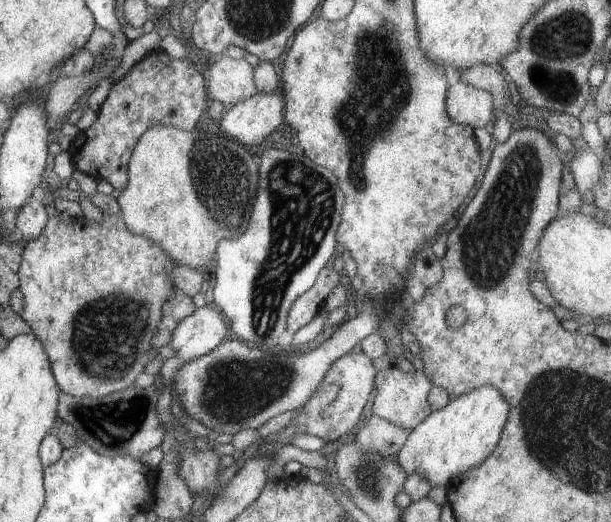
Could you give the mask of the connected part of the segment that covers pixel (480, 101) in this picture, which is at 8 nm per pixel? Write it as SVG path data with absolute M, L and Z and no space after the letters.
M461 81L446 92L446 115L455 124L468 124L472 129L485 127L493 120L494 102L486 90L471 88Z

